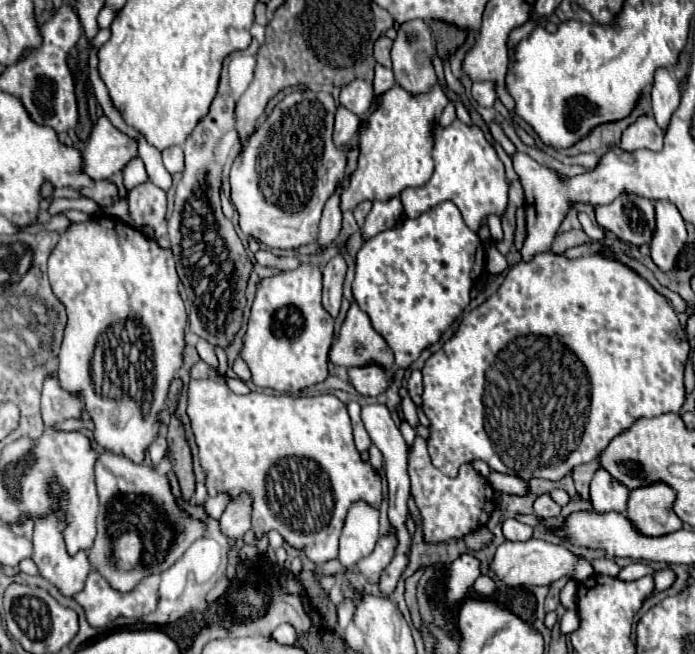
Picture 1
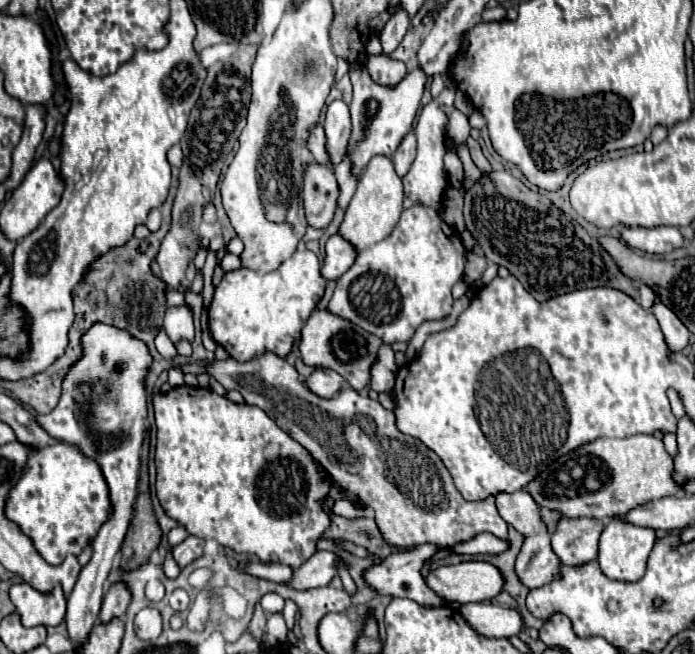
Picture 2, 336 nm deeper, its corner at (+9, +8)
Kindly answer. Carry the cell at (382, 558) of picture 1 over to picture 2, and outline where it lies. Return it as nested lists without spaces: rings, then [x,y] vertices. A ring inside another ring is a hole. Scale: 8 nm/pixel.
[[[316,551],[308,561],[294,569],[292,579],[286,583],[296,591],[306,591],[314,587],[324,587],[336,575],[338,559],[330,551]]]

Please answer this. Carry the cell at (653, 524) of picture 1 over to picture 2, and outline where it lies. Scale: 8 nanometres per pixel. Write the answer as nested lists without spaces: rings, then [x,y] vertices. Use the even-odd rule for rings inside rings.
[[[610,519],[606,523],[606,527],[602,529],[602,535],[600,535],[598,565],[600,565],[602,573],[608,579],[616,579],[616,581],[638,581],[638,579],[642,579],[642,575],[646,571],[648,555],[650,555],[650,551],[654,547],[654,539],[656,539],[654,529],[634,527],[630,523]]]

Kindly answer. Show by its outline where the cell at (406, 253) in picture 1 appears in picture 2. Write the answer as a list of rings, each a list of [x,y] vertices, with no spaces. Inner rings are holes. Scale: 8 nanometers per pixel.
[[[414,205],[402,211],[402,217],[388,239],[358,253],[354,265],[336,281],[334,295],[328,303],[328,311],[338,315],[364,331],[380,337],[384,343],[410,341],[416,327],[428,319],[442,319],[452,309],[452,287],[462,279],[466,263],[466,249],[460,235],[446,225],[436,209]]]

